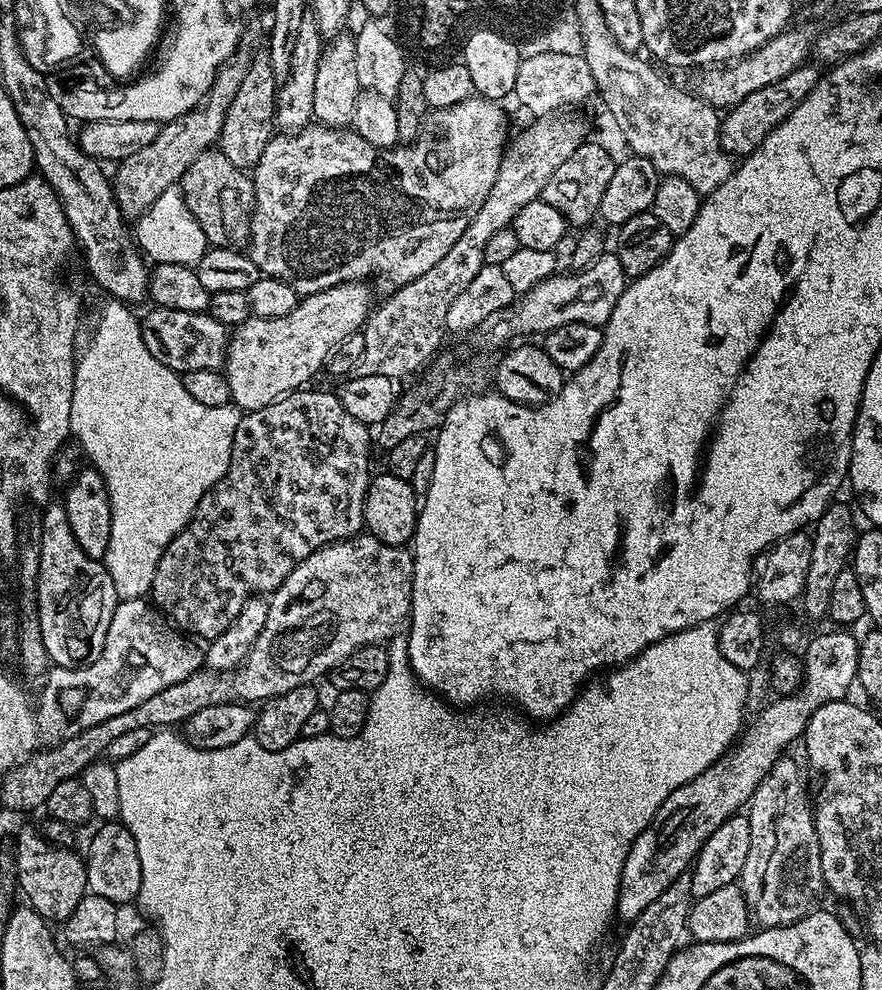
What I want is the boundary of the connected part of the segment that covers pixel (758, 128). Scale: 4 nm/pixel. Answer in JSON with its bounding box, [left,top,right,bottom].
[720,62,821,158]

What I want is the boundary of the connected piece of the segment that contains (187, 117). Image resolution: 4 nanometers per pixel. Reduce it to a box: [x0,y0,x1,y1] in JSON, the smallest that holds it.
[112,53,248,219]

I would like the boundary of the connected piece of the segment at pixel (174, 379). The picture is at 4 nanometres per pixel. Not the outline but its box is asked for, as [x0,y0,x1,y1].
[70,308,242,600]

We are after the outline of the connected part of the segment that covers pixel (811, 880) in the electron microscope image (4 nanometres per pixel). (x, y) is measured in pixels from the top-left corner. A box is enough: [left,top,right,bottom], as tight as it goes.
[738,754,825,928]

